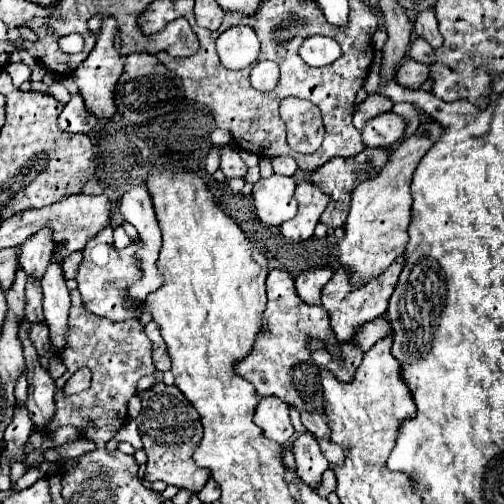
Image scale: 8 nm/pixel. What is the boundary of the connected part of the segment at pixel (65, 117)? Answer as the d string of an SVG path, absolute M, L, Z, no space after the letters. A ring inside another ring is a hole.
M73 94L59 114L59 128L71 134L89 134L97 126L97 118L87 114L81 94Z

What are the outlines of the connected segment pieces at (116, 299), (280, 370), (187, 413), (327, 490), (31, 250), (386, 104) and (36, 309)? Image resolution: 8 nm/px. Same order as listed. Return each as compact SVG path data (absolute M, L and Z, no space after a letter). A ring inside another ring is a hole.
M109 226L105 230L105 240L89 240L87 246L83 248L83 260L79 264L79 272L77 272L77 290L81 292L83 304L87 310L91 310L97 316L103 318L111 318L113 322L121 322L121 320L129 320L129 318L139 318L139 314L131 314L131 310L127 310L123 306L123 294L127 292L127 286L131 286L131 282L139 280L139 268L135 268L135 260L133 258L119 258L115 246L113 246L113 228Z
M271 270L267 276L267 310L263 314L265 320L265 330L259 334L255 350L251 352L251 356L247 356L243 362L235 364L235 372L245 378L247 382L251 382L255 386L257 396L261 398L269 398L275 396L279 400L283 400L287 406L295 408L297 412L323 412L325 408L325 400L323 400L323 386L321 386L321 370L315 366L313 358L311 358L311 350L309 350L309 340L319 340L323 342L325 350L341 360L341 344L333 344L335 342L335 334L329 326L329 316L325 312L323 306L307 306L297 294L295 294L295 286L293 286L293 276L289 272L283 270Z
M157 382L149 390L145 390L141 394L141 402L143 402L143 410L137 418L137 424L139 424L139 432L145 446L143 450L149 458L145 480L149 482L161 480L175 488L199 492L209 480L209 470L199 468L193 462L193 452L199 446L201 434L203 434L195 408L175 386L167 386L163 382Z
M327 470L327 474L323 474L323 486L319 486L317 492L323 498L327 498L333 490L335 490L335 474L333 474L333 470Z
M39 230L39 234L35 234L35 238L29 238L23 246L21 246L21 256L19 256L19 264L23 268L23 272L29 278L37 278L41 280L45 274L45 268L51 262L51 254L53 254L53 244L51 244L51 230Z
M369 94L367 100L359 106L359 110L353 114L353 124L355 124L357 130L363 130L365 124L367 124L371 118L375 118L375 116L379 116L379 114L385 114L385 112L389 112L391 108L393 108L393 102L391 102L389 98L385 98L385 96L381 96L381 94Z
M27 282L27 304L25 304L25 316L29 322L43 322L43 310L41 310L41 282Z

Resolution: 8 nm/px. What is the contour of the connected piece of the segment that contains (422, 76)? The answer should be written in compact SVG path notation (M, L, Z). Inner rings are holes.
M407 58L407 60L399 66L397 76L395 76L395 82L397 82L399 86L409 88L409 90L419 90L421 84L423 84L427 78L429 78L429 68L423 66L423 64L419 64L419 62L415 62L415 60L411 60L411 58Z

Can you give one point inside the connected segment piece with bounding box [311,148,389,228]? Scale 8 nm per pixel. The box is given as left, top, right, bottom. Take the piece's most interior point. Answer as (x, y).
(338, 177)

